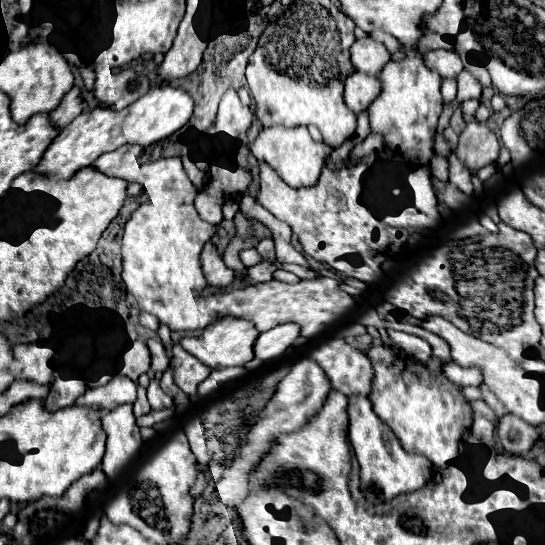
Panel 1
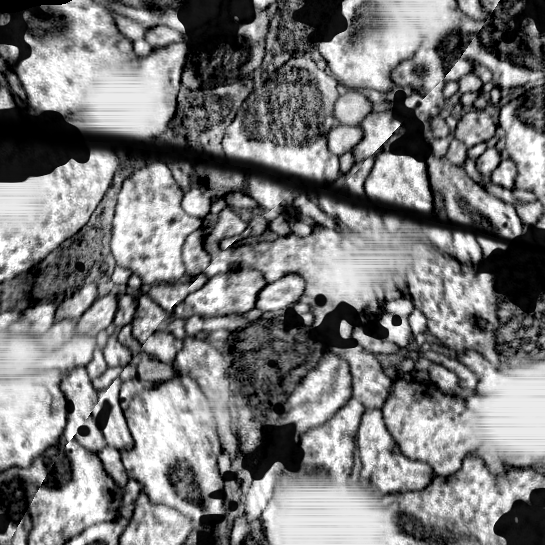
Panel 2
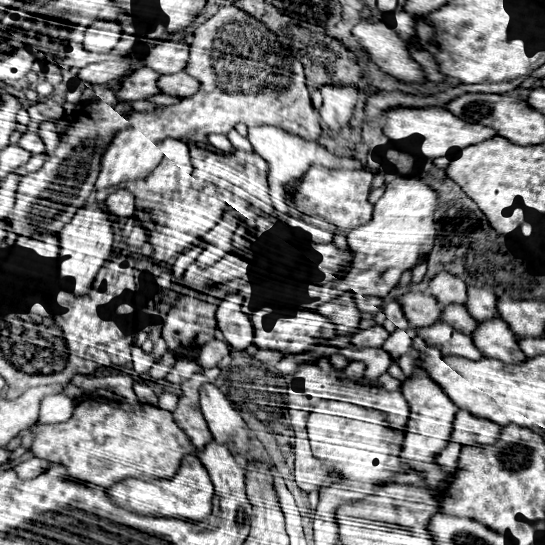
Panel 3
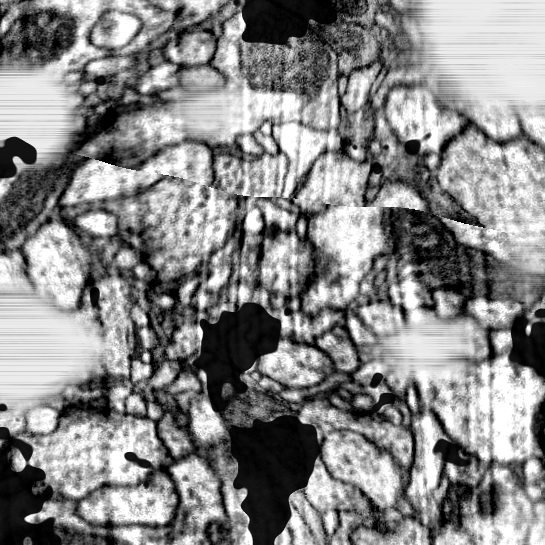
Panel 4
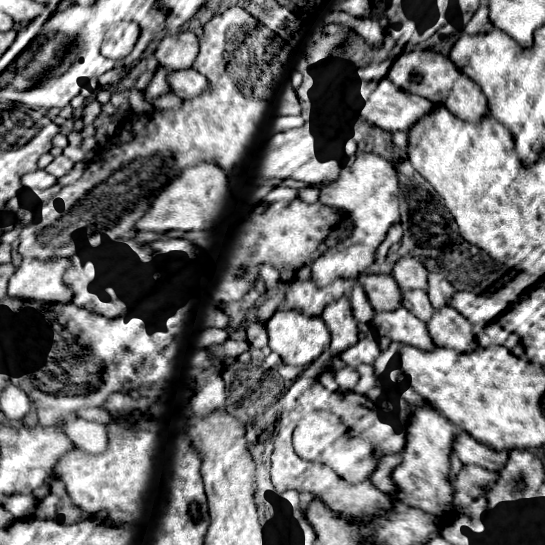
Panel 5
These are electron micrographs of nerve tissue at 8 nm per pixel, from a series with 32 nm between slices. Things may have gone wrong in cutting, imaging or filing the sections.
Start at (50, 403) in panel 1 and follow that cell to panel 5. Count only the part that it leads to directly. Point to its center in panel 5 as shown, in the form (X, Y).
(448, 329)

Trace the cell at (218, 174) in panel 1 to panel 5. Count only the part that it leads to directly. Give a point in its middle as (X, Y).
(299, 154)

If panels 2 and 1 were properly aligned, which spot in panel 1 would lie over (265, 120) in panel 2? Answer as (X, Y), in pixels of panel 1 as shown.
(284, 53)

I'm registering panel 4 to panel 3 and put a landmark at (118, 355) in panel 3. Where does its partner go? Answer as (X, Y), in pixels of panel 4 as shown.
(114, 367)

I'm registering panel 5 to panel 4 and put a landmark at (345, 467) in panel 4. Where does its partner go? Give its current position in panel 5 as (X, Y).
(313, 447)

